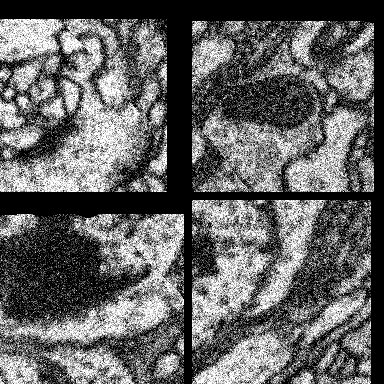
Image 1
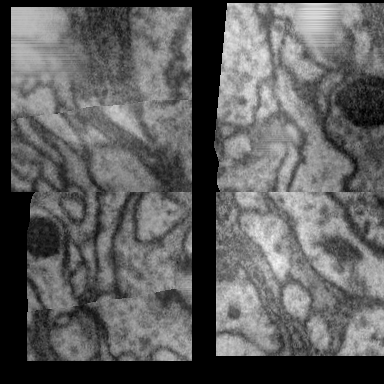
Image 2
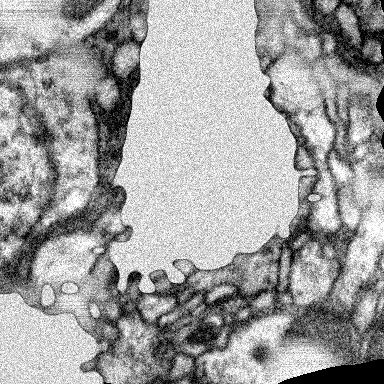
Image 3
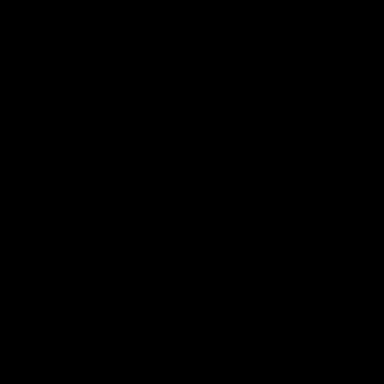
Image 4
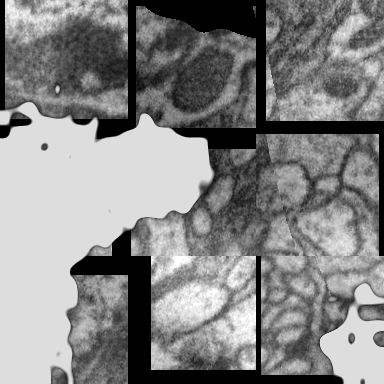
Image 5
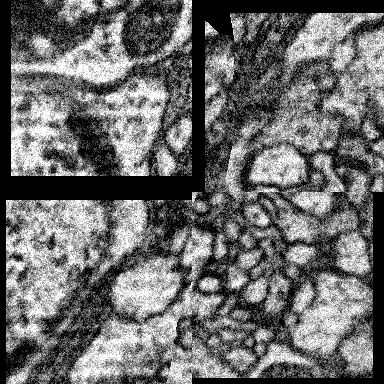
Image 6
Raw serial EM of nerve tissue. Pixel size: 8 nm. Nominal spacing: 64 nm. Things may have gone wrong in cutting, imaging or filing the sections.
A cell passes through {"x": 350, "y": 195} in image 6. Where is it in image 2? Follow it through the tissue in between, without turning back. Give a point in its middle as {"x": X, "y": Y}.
{"x": 79, "y": 279}

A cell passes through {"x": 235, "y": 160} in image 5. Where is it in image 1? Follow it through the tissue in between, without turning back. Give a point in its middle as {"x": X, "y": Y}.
{"x": 216, "y": 50}

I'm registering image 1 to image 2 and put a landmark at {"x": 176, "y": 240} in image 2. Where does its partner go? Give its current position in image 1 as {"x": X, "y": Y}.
{"x": 87, "y": 104}

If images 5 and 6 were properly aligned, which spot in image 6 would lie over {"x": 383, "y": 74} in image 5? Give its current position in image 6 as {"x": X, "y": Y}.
{"x": 354, "y": 61}

